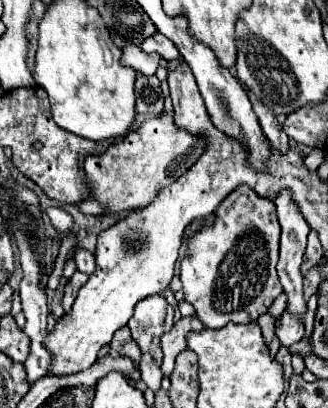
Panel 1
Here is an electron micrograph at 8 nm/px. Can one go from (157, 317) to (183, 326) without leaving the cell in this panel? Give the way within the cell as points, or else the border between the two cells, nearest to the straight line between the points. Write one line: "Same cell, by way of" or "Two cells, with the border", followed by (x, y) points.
Two cells, with the border (164, 376), (160, 368), (163, 360), (163, 352), (160, 346), (160, 340), (163, 336), (163, 333), (171, 331), (174, 323)

